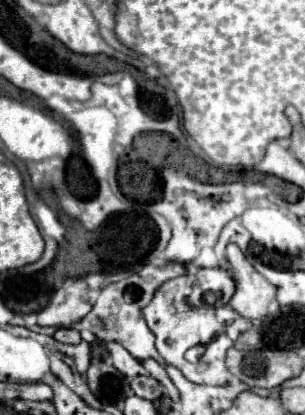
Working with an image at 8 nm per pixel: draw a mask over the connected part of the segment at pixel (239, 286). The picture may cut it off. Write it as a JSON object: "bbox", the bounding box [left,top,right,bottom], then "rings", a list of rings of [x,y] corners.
{"bbox":[226,245,276,319],"rings":[[[238,245],[226,247],[230,271],[236,279],[236,293],[230,299],[230,305],[236,313],[246,319],[264,319],[272,299],[276,297],[276,287],[266,281],[244,257]]]}

